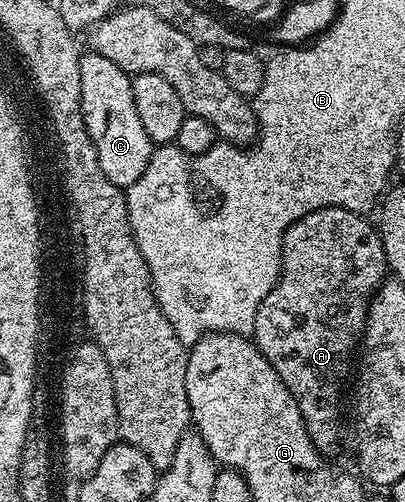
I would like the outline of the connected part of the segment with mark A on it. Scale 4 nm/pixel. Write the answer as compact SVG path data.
M340 207L317 209L305 217L294 220L290 229L283 235L283 265L279 269L279 279L275 282L275 287L267 294L265 301L261 301L261 305L257 309L253 342L260 353L273 365L273 369L277 369L277 373L281 377L281 381L285 381L289 393L293 393L293 397L297 401L297 409L301 409L301 417L305 421L305 429L309 433L313 445L324 453L330 453L339 443L339 397L341 395L339 383L347 375L347 362L351 359L351 351L354 347L356 350L360 337L365 330L370 299L382 286L388 271L387 258L383 248L383 237L373 226L372 220L370 223L367 217L364 217L358 211L346 211Z

